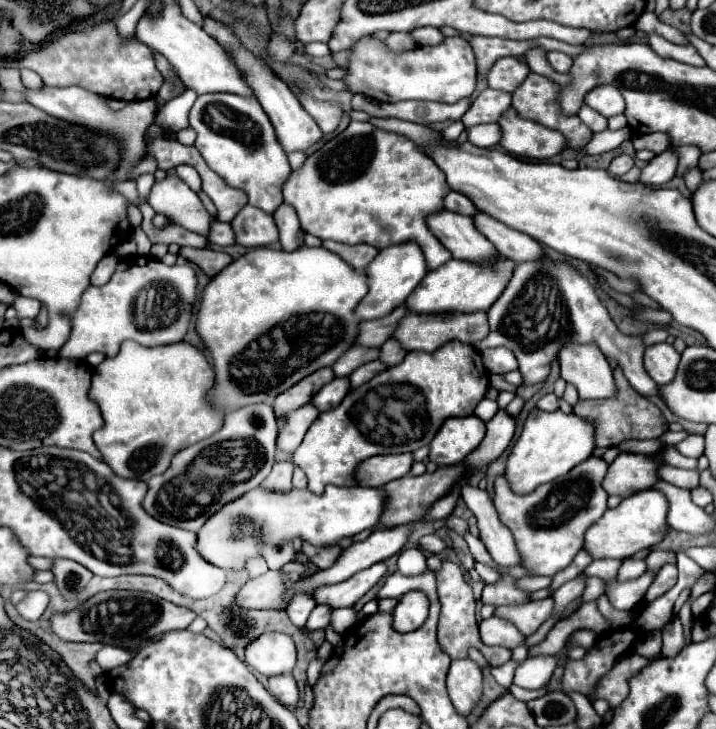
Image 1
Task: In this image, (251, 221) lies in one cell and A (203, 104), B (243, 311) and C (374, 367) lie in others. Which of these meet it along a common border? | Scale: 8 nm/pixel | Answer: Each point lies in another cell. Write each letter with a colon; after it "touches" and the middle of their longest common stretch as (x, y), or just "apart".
A: touches (260, 208)
B: touches (262, 246)
C: apart

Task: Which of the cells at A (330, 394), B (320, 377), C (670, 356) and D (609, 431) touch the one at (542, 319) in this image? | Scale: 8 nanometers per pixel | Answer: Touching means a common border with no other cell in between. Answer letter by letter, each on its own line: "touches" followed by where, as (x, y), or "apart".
A: apart
B: apart
C: touches (646, 370)
D: touches (629, 382)

